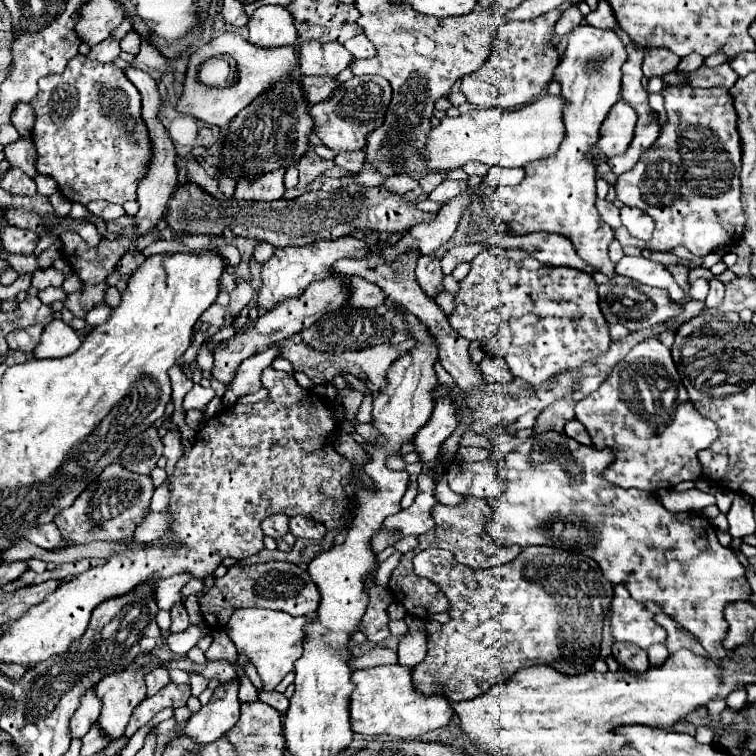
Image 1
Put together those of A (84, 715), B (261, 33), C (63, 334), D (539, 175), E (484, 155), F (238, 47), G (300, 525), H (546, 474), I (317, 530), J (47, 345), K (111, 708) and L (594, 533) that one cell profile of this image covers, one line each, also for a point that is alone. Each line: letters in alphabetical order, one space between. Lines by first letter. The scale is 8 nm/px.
A
B
C J
D
E
F
G I
H L
K

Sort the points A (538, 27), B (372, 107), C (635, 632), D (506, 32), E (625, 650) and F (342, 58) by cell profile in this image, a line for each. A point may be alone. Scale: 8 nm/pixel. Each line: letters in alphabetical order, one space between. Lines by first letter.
A D
B
C
E
F

